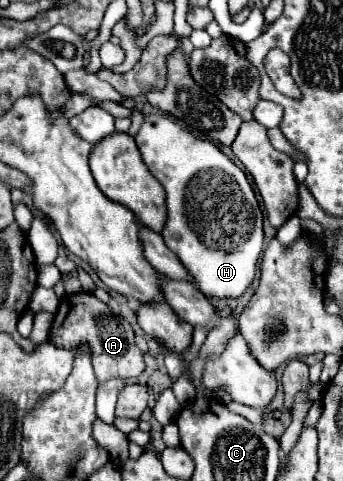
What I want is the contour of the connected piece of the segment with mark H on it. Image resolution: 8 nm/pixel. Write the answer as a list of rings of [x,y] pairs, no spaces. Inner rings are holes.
[[[147,115],[134,140],[144,164],[166,190],[168,222],[162,230],[166,246],[176,252],[180,262],[184,262],[186,270],[194,276],[196,286],[208,298],[240,298],[254,282],[258,258],[264,248],[264,214],[244,170],[222,154],[218,146],[196,138],[180,121],[169,115]]]

